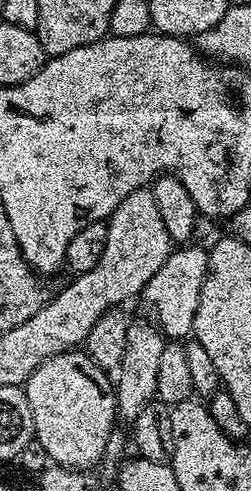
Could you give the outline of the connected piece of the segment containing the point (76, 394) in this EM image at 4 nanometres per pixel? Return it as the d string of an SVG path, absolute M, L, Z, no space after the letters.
M69 351L66 353L59 353L54 355L50 359L46 359L39 365L37 369L28 377L27 381L22 386L26 399L30 403L30 415L32 416L32 422L34 423L34 437L39 443L42 443L43 447L46 447L46 455L49 462L62 465L65 469L74 469L77 471L88 471L88 468L99 466L100 458L104 456L104 453L110 447L108 441L112 437L112 424L118 421L118 414L116 411L116 390L113 382L110 380L109 374L103 369L99 369L87 352L84 351Z

